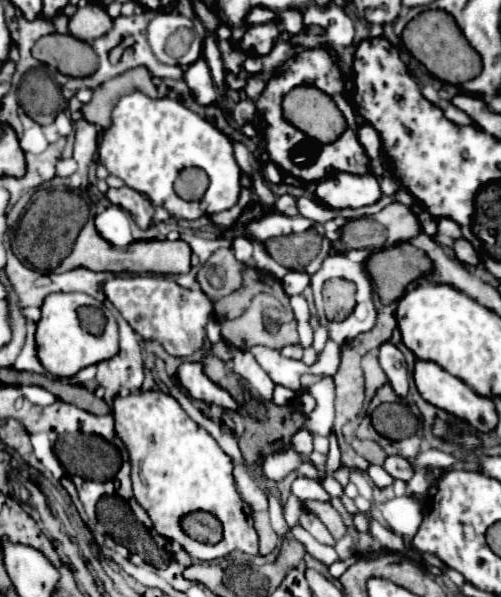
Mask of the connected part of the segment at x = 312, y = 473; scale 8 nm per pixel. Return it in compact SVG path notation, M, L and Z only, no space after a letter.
M302 458L302 462L300 462L300 466L298 466L296 472L298 472L300 476L314 478L314 480L320 480L320 478L322 478L322 472L320 472L312 462L308 462L308 460L304 460L304 458Z

